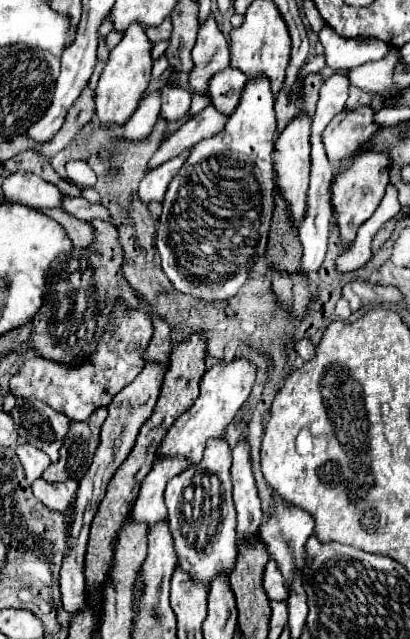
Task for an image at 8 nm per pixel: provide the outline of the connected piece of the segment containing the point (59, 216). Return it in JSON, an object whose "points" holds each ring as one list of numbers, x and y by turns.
{"points":[[42,210,42,212,48,214,50,218,54,218,58,224,64,226,64,230,70,236,70,240,74,242,76,250,92,248,92,242,96,240,96,230,92,228,90,222,76,220,72,214,68,214,64,210]]}

